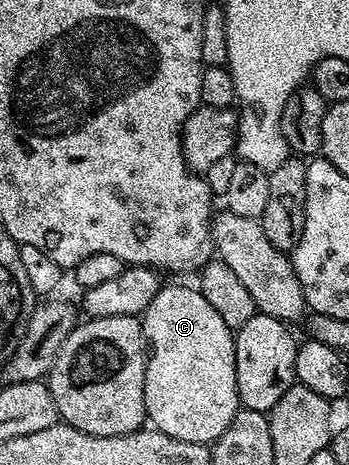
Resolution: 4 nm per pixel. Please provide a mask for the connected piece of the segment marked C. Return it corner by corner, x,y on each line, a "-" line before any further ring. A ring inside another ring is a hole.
162,286
141,316
142,334
148,348
144,405
147,420
157,430
168,433
168,437
210,445
228,429
232,417
240,409
236,389
235,332
224,325
220,313
204,301
202,292
190,287

